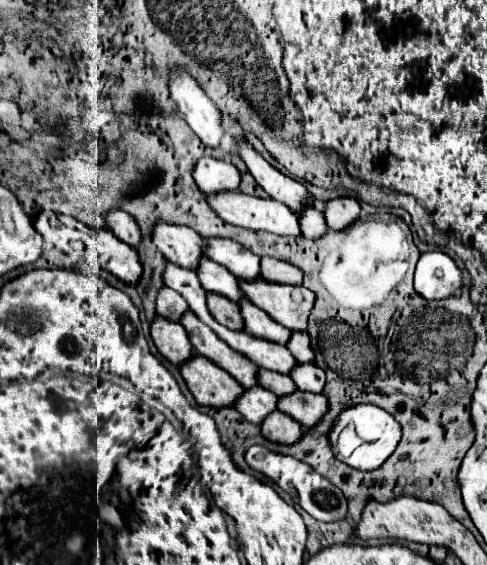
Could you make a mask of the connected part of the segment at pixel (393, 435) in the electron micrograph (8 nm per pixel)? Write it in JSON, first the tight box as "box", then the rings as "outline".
{"box":[329,405,401,465],"outline":[[[357,405],[357,407],[343,411],[341,417],[337,419],[335,427],[329,433],[331,443],[333,443],[333,439],[337,439],[343,425],[347,425],[341,421],[353,423],[357,427],[359,437],[363,437],[363,441],[375,443],[373,463],[379,459],[379,465],[383,465],[393,455],[393,451],[397,449],[397,445],[401,441],[401,425],[395,421],[393,415],[389,415],[387,411],[383,411],[377,405]]]}

